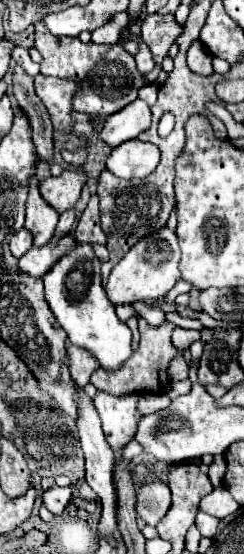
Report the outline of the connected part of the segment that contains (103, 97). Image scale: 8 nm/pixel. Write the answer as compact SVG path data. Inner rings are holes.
M42 22L36 24L36 50L42 54L40 72L44 76L66 78L78 84L78 94L72 104L76 112L92 112L110 116L138 98L138 90L150 82L138 72L136 60L120 44L84 44L78 38L54 38Z

